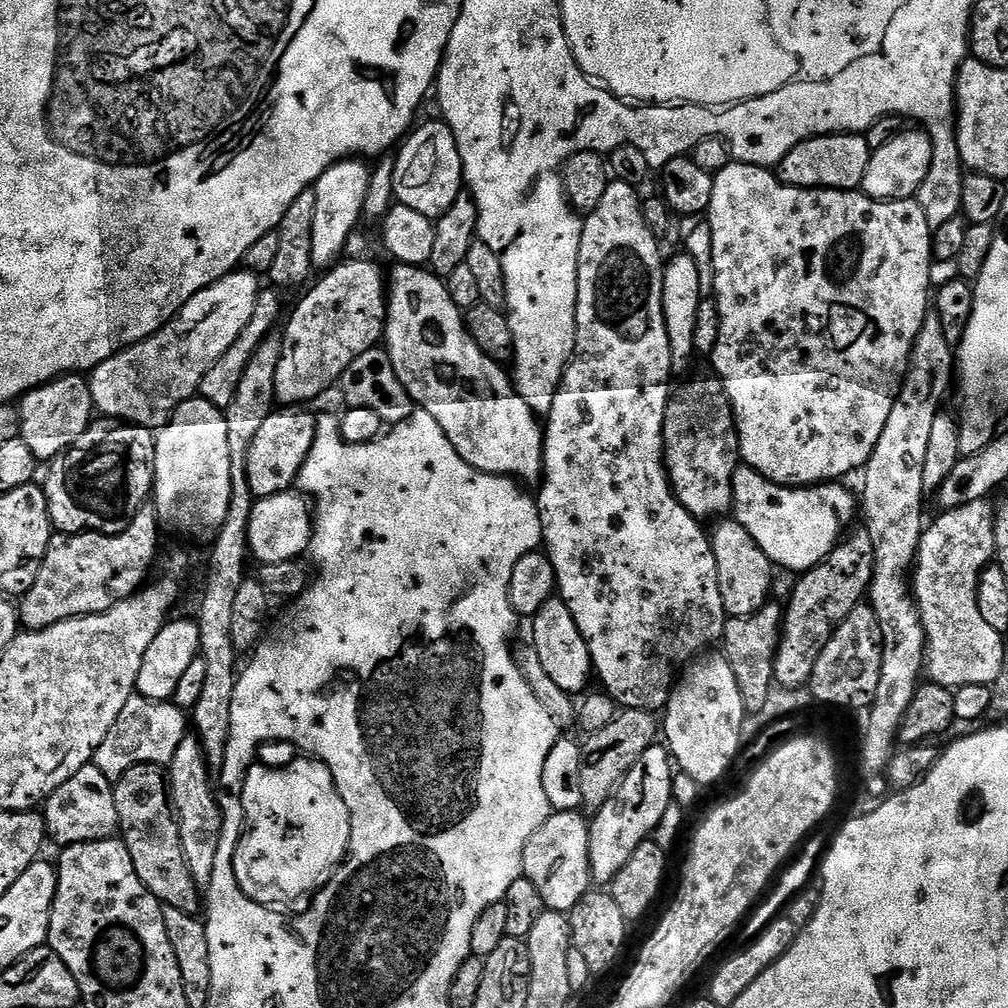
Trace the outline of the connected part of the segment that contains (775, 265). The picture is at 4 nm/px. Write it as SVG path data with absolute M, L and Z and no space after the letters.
M730 162L722 171L715 173L714 198L710 198L710 206L706 213L706 221L713 235L713 289L714 299L720 317L722 318L722 330L718 330L718 342L710 354L710 360L716 369L715 375L724 383L724 389L728 395L728 401L732 403L732 414L736 418L736 430L740 434L740 459L749 468L753 468L758 474L762 474L774 484L783 484L789 488L807 488L813 484L825 482L840 482L852 471L863 469L867 464L870 454L874 454L874 446L878 446L878 438L882 438L882 430L890 419L890 410L894 410L894 402L898 398L900 388L904 384L904 377L908 374L908 363L912 360L912 351L916 345L918 334L922 330L924 320L930 315L930 289L932 284L932 227L926 222L926 214L922 214L922 206L919 199L910 200L872 200L864 195L863 191L839 192L833 188L791 188L780 181L775 171L767 168L759 168L753 164L738 164Z

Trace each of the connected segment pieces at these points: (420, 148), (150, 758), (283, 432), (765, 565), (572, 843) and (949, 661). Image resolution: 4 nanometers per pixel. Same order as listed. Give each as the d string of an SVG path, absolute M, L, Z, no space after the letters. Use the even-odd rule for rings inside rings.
M440 118L427 122L429 124L422 125L420 129L417 127L395 153L394 197L399 203L410 206L410 210L418 210L418 214L426 214L426 218L435 222L450 210L454 198L458 198L465 187L464 167L452 129Z
M133 694L123 707L122 714L115 720L114 726L110 728L102 746L95 752L93 763L106 775L108 781L115 784L134 766L171 765L182 738L187 735L188 718L183 709L167 701L150 700L142 695Z
M280 406L262 422L258 434L254 434L254 443L250 446L250 454L246 458L246 476L250 482L253 497L273 496L279 492L287 492L299 481L300 471L310 454L310 446L314 446L316 437L317 413L308 412L304 406Z
M735 518L721 519L716 526L716 529L711 529L710 539L716 565L718 566L718 586L722 590L722 606L729 617L752 616L758 610L762 610L764 604L769 603L768 591L772 588L774 565L768 559L768 555L760 549L758 542L754 542L754 538L750 538L748 531Z
M579 811L553 812L546 822L542 822L542 826L538 826L538 830L534 830L530 842L526 842L523 879L534 882L538 894L542 894L545 909L550 912L565 914L572 912L574 906L578 906L578 902L582 902L582 898L593 887L590 870L590 834L588 833L590 824L580 815Z
M979 500L978 502L970 502L970 506L958 506L949 512L941 511L940 517L936 521L929 523L924 529L924 537L920 540L920 554L916 558L916 566L914 575L911 577L912 591L916 598L916 608L920 611L922 618L922 626L924 627L924 666L926 676L931 683L941 684L950 689L961 688L962 686L974 686L975 684L991 685L998 678L998 674L1002 674L1002 666L1006 663L1004 656L1004 640L1005 637L998 633L987 624L982 618L982 613L978 610L978 598L976 591L978 590L978 582L980 581L980 573L993 563L996 547L994 546L994 530L992 529L992 518L994 508L988 500Z

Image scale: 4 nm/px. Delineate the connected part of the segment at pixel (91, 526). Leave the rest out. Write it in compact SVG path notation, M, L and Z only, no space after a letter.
M100 418L89 426L86 434L82 434L79 446L68 449L63 456L56 457L55 460L51 461L49 468L52 469L49 470L48 477L42 480L42 487L46 494L46 502L50 510L53 529L57 533L69 536L76 536L79 532L101 532L107 536L113 536L119 532L126 531L132 525L132 519L138 514L138 510L142 510L142 506L149 503L150 497L153 495L156 486L156 437L151 428L141 428L138 424L121 422L111 418Z

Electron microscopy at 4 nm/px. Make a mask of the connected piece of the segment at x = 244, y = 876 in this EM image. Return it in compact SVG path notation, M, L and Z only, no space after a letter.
M300 759L304 760L292 760L285 768L267 768L256 762L248 769L242 798L244 832L234 854L234 874L242 894L284 914L299 914L310 907L312 899L327 886L337 868L344 863L352 837L350 810L346 802L342 802L342 794L338 794L330 770L321 760Z

